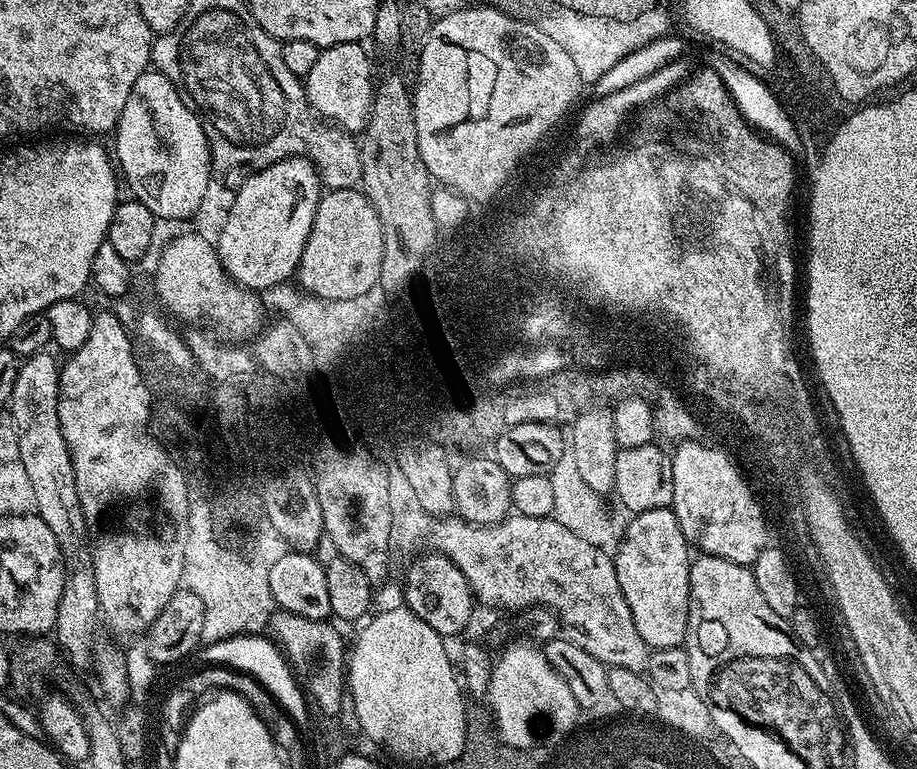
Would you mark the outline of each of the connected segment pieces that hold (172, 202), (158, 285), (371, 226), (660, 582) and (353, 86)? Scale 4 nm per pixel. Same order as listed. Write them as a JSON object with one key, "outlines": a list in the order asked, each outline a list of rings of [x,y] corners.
{"outlines":[[[[144,72],[138,82],[134,82],[130,98],[126,98],[126,106],[122,106],[120,121],[114,129],[115,136],[114,160],[123,179],[124,176],[128,179],[128,184],[132,187],[131,195],[135,199],[141,200],[161,221],[184,220],[199,210],[200,203],[208,196],[208,183],[213,183],[214,180],[212,155],[208,149],[208,139],[200,125],[200,117],[190,107],[181,89],[173,86],[161,72]]],[[[200,234],[178,236],[167,246],[166,253],[158,258],[152,288],[159,305],[168,314],[170,312],[186,322],[205,321],[220,337],[218,339],[228,344],[242,344],[248,338],[253,339],[263,331],[267,321],[268,306],[265,299],[253,289],[241,288],[221,266],[220,255],[217,254],[213,241]]],[[[359,187],[325,191],[317,204],[298,269],[298,284],[318,298],[357,297],[381,283],[383,226],[378,210]]],[[[659,508],[635,513],[625,531],[624,540],[614,555],[618,586],[622,586],[626,606],[630,606],[630,614],[634,614],[634,626],[638,626],[638,634],[642,634],[649,649],[679,648],[685,643],[688,635],[690,566],[692,565],[688,552],[690,553],[690,545],[678,526],[675,512],[671,508]]],[[[357,42],[321,48],[318,62],[302,80],[302,92],[304,88],[303,95],[311,111],[316,111],[320,115],[317,117],[349,134],[363,133],[368,118],[372,115],[374,79],[372,80],[372,64],[368,61],[368,52],[364,47],[363,43]]]]}

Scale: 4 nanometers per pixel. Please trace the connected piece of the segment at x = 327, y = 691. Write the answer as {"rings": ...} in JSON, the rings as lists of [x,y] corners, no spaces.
{"rings":[[[284,611],[284,644],[282,651],[296,681],[308,684],[324,708],[341,708],[346,704],[346,648],[335,623],[315,620]]]}

